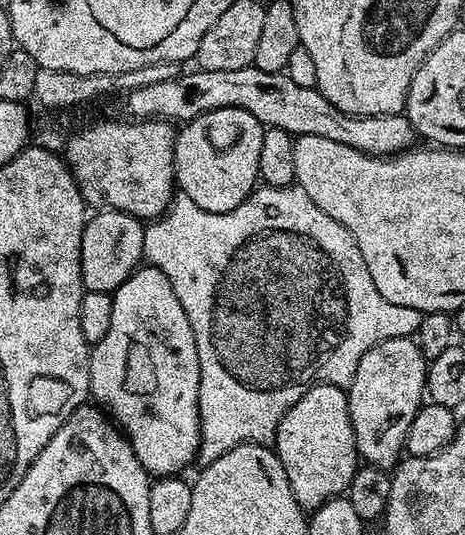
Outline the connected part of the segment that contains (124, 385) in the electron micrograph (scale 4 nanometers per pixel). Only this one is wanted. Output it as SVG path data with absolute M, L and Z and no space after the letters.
M148 264L138 266L132 276L118 290L112 291L112 295L111 332L107 332L107 336L103 336L103 340L99 340L99 344L92 347L89 355L89 393L92 401L100 404L116 419L125 437L128 438L135 456L139 456L139 464L143 464L143 468L150 476L168 478L180 475L184 466L194 465L197 450L201 446L201 413L199 412L201 369L199 368L199 352L195 344L195 332L187 320L187 312L183 312L183 304L179 300L179 296L176 295L176 289L171 288L171 280L167 280L167 276L156 273L153 267Z

